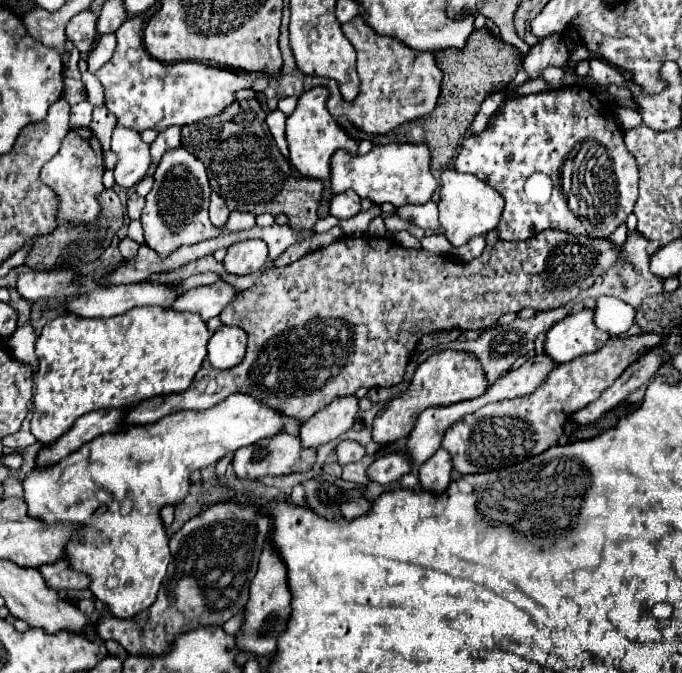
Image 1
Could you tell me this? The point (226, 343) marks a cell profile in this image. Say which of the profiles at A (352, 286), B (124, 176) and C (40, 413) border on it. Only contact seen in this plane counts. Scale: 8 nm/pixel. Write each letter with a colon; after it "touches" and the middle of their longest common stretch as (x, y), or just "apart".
A: touches (245, 349)
B: apart
C: touches (206, 345)

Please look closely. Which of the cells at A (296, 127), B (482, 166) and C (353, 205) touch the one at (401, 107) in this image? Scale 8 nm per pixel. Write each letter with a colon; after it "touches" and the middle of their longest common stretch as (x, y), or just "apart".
A: touches (326, 100)
B: apart
C: apart

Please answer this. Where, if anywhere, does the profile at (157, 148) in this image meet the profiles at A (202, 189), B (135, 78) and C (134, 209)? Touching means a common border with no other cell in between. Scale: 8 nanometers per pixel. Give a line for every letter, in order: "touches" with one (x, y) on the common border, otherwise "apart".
A: touches (166, 151)
B: touches (169, 127)
C: apart

